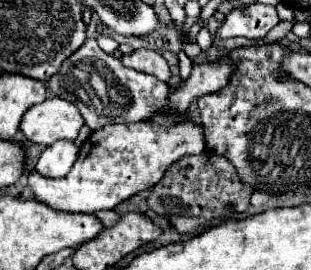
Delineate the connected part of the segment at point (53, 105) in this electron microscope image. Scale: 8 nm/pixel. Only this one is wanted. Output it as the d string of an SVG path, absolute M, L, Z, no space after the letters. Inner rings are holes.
M51 98L29 108L19 128L27 140L49 146L57 140L75 140L83 124L83 116L75 104Z

